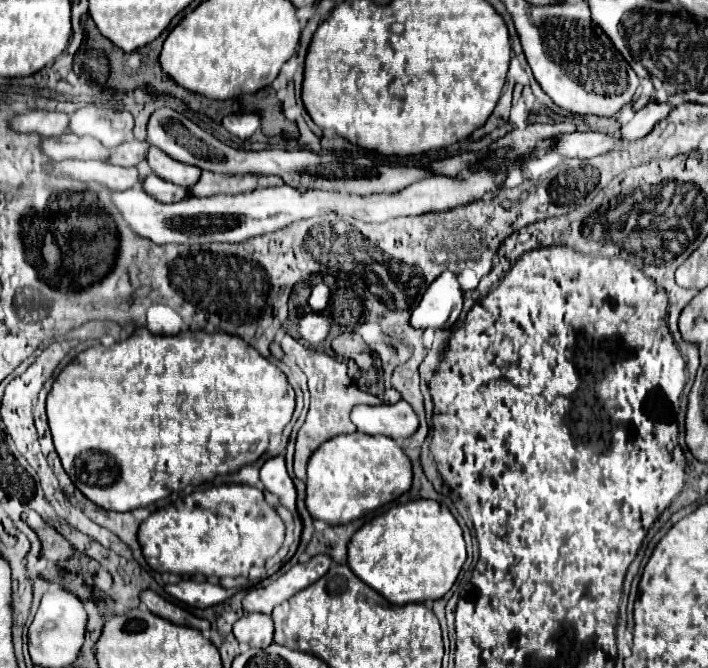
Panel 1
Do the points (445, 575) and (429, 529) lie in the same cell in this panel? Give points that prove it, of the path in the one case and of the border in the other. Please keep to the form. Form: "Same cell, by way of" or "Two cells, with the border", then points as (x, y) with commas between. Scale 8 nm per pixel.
Same cell, by way of (450, 558)

